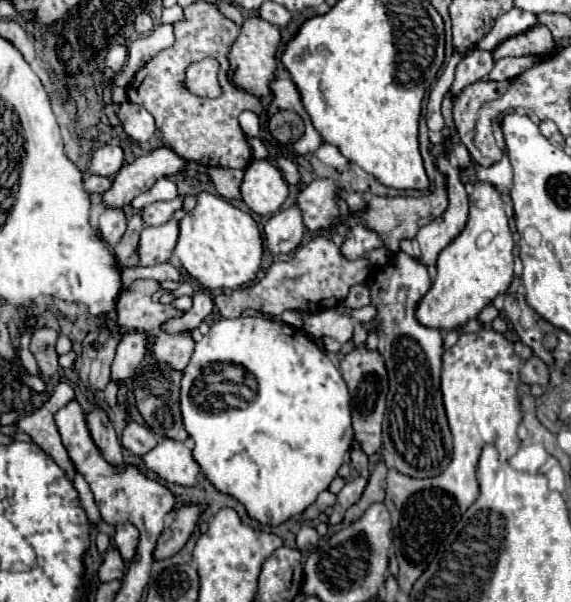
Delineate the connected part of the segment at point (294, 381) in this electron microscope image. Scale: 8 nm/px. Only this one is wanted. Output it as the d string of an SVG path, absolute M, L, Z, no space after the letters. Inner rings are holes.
M262 317L220 319L210 327L202 341L196 343L194 355L184 369L180 405L184 427L196 443L192 453L200 469L216 489L236 497L252 519L268 525L284 523L310 507L318 493L326 491L336 477L354 439L350 395L338 367L318 345L314 345L314 341L310 341L310 337L306 339L306 333ZM214 363L242 365L254 375L256 393L248 385L220 381L216 373L206 373L204 369Z

